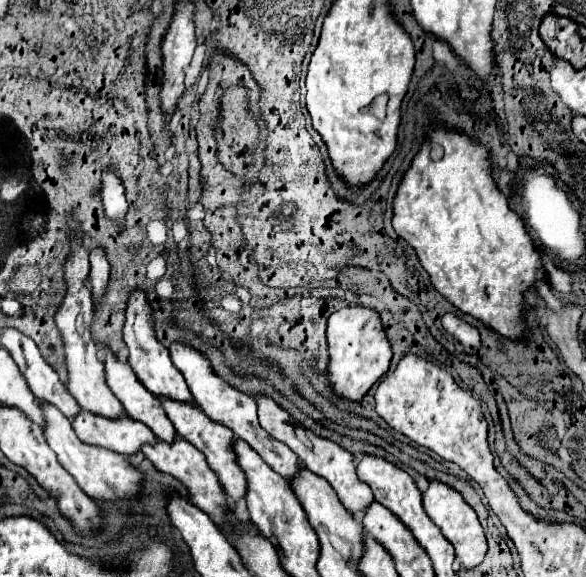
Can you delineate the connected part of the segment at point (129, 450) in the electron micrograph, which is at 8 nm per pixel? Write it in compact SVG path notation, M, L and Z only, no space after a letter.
M81 410L79 416L73 418L73 430L81 442L101 446L123 456L137 454L143 444L157 442L155 434L145 424L129 416L107 420Z

